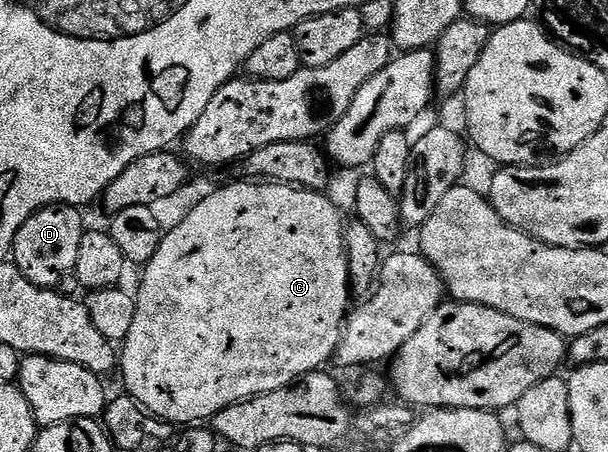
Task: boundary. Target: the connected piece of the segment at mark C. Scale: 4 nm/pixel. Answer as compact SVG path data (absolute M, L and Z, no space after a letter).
M244 179L245 181L237 181L234 185L225 185L222 189L217 189L214 193L209 193L173 230L166 232L159 243L159 251L155 251L155 255L151 260L143 266L145 273L141 277L141 286L135 289L135 319L131 323L131 331L127 331L127 339L119 349L119 374L125 380L124 392L133 400L141 404L142 409L146 413L157 418L158 421L168 421L174 427L188 427L198 423L208 422L216 413L223 411L227 407L231 407L240 401L248 401L250 397L258 397L264 393L271 391L279 391L286 389L288 385L292 385L305 378L308 373L316 373L324 370L328 361L334 360L337 348L341 342L341 331L345 328L345 318L350 312L351 290L349 287L349 264L347 263L347 251L345 250L345 226L346 222L341 221L341 213L337 210L337 205L331 198L325 197L324 192L314 191L312 189L303 189L295 185L278 185L276 183L262 183L257 179Z

